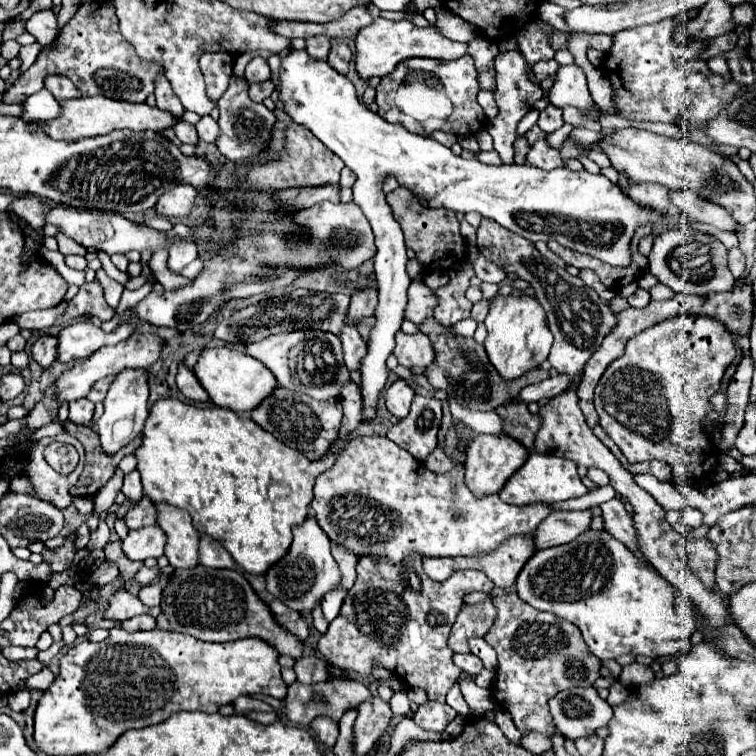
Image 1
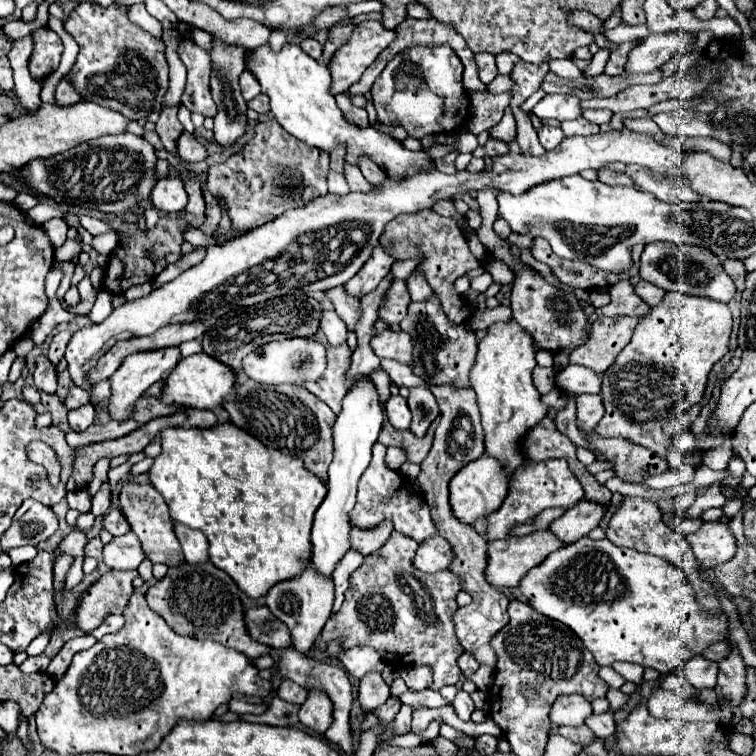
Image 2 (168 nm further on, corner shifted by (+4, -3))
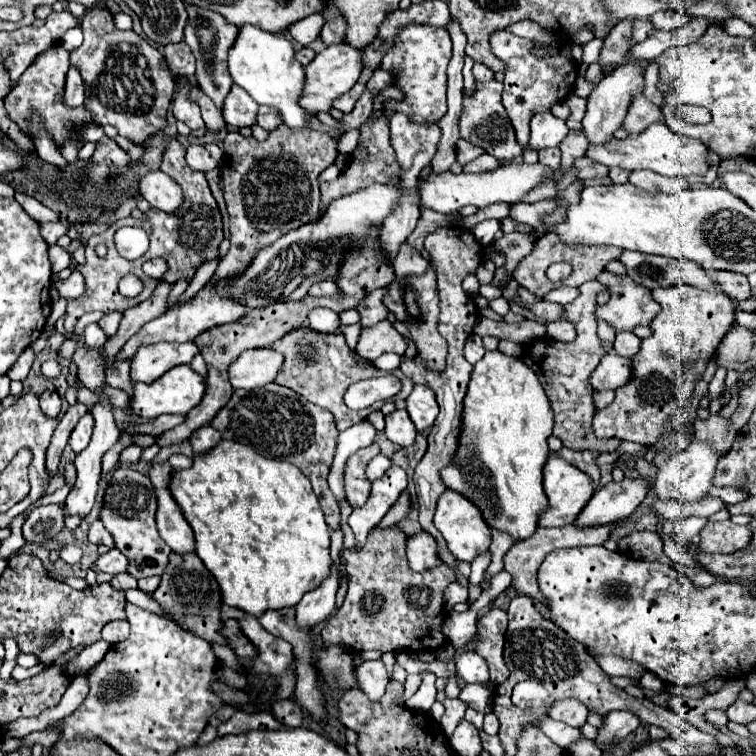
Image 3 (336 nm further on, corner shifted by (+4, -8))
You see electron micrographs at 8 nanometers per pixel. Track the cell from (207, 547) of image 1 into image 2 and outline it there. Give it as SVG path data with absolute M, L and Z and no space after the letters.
M174 522L174 534L182 546L182 552L186 556L186 562L206 562L208 560L208 542L206 536L198 530L192 530L188 526L182 526L180 522Z

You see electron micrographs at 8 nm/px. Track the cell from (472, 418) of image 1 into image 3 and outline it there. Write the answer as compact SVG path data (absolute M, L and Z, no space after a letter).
M382 355L382 357L378 357L376 361L374 361L374 365L378 367L378 369L382 369L382 371L388 371L388 373L392 373L394 369L398 369L400 367L400 357L398 355Z

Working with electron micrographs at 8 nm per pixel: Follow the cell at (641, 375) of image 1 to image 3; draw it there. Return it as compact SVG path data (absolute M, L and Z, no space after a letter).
M672 285L654 289L652 297L660 303L662 311L648 325L652 335L642 339L640 351L630 357L630 381L616 389L616 399L604 411L594 415L596 437L616 437L644 447L656 443L664 435L670 415L678 417L682 413L710 357L714 357L714 349L718 349L734 323L732 301L720 289L700 291L690 285Z

